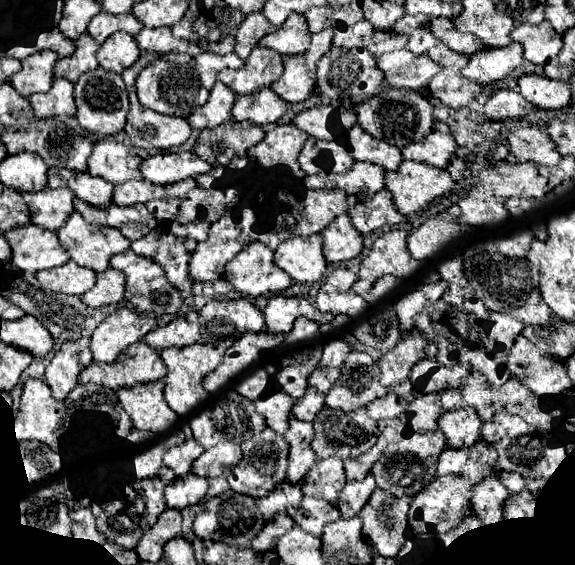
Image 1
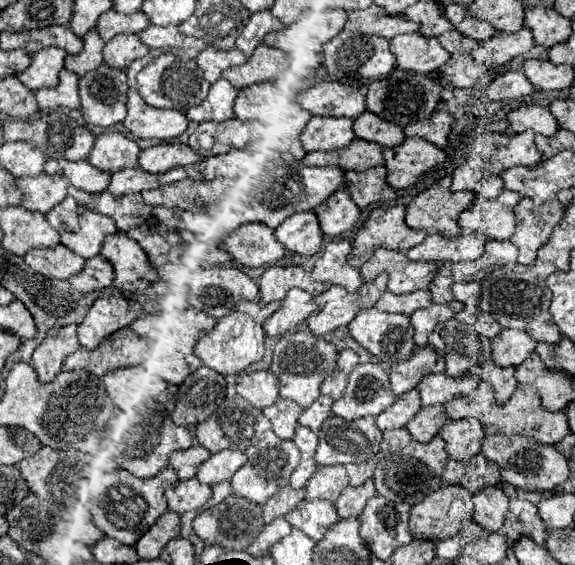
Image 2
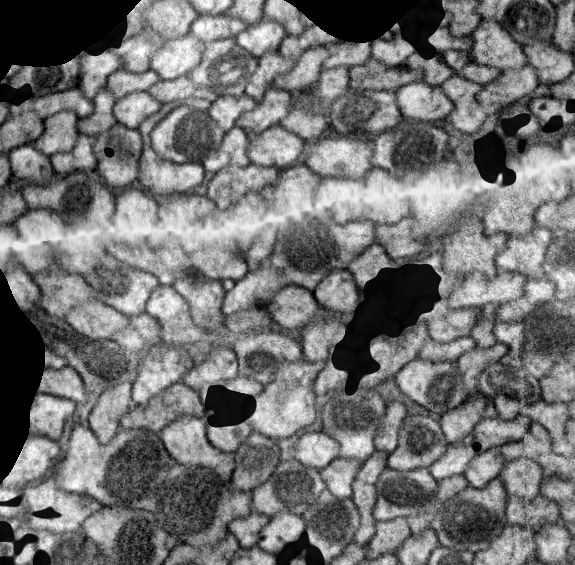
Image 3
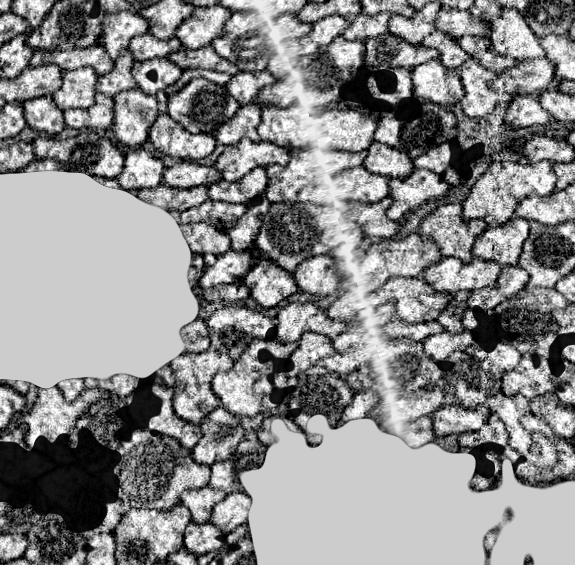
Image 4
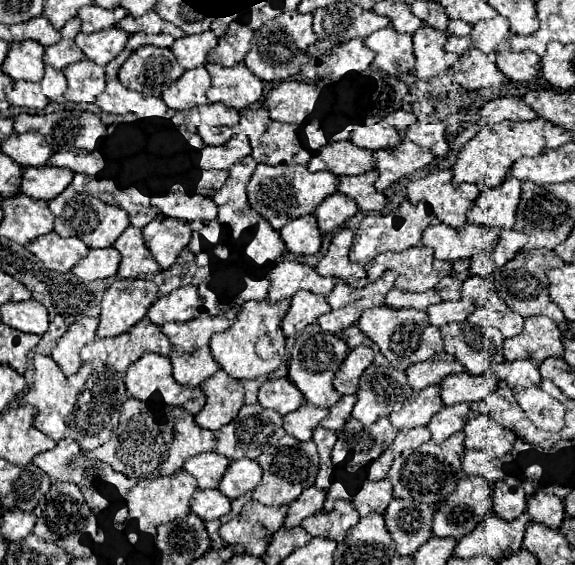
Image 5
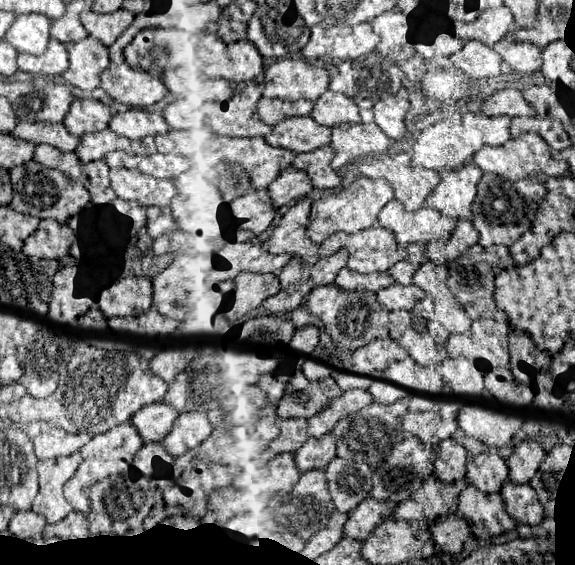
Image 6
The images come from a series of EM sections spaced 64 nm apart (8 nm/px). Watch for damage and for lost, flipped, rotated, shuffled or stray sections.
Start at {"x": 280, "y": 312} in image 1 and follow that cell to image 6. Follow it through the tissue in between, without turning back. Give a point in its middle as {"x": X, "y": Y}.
{"x": 252, "y": 258}

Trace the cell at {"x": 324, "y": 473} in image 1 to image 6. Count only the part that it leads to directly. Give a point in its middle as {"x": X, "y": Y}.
{"x": 293, "y": 433}

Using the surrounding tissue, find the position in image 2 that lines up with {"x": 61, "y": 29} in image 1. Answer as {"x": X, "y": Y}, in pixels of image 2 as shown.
{"x": 69, "y": 28}

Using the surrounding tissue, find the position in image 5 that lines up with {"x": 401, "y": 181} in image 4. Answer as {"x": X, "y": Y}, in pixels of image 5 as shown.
{"x": 392, "y": 154}

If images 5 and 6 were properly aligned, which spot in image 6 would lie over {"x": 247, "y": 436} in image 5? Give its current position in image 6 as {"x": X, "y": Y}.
{"x": 198, "y": 390}

